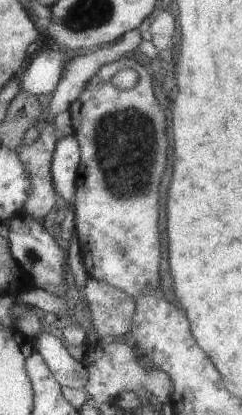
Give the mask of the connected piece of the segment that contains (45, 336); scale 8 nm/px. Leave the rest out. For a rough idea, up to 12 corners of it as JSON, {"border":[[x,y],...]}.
{"border":[[42,331],[37,350],[62,388],[85,389],[87,369]]}

